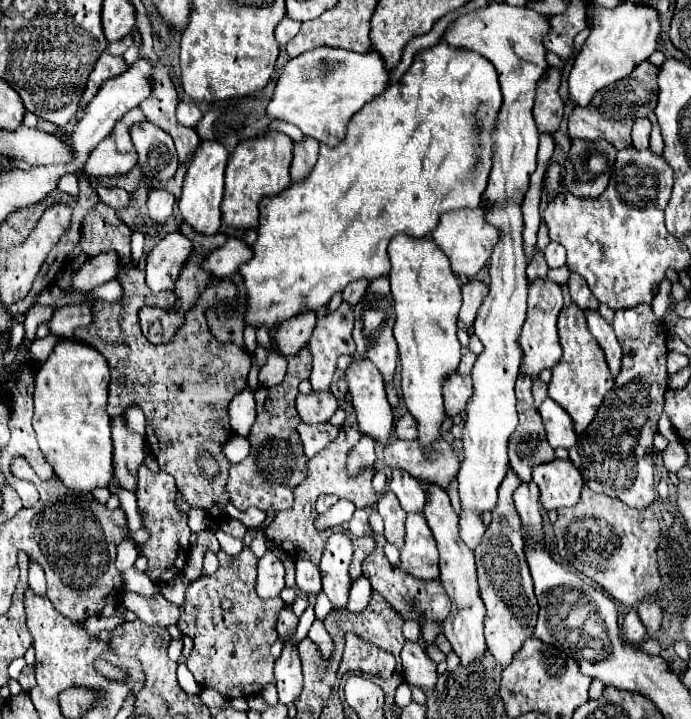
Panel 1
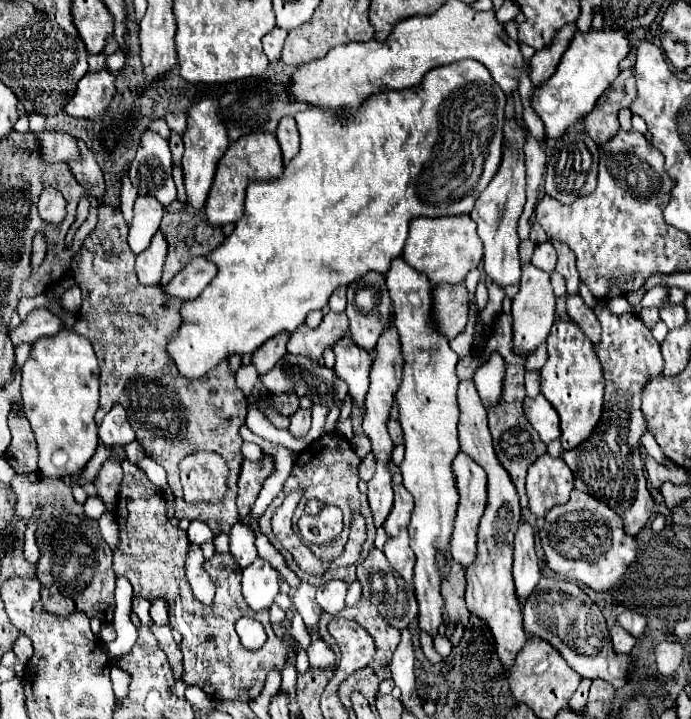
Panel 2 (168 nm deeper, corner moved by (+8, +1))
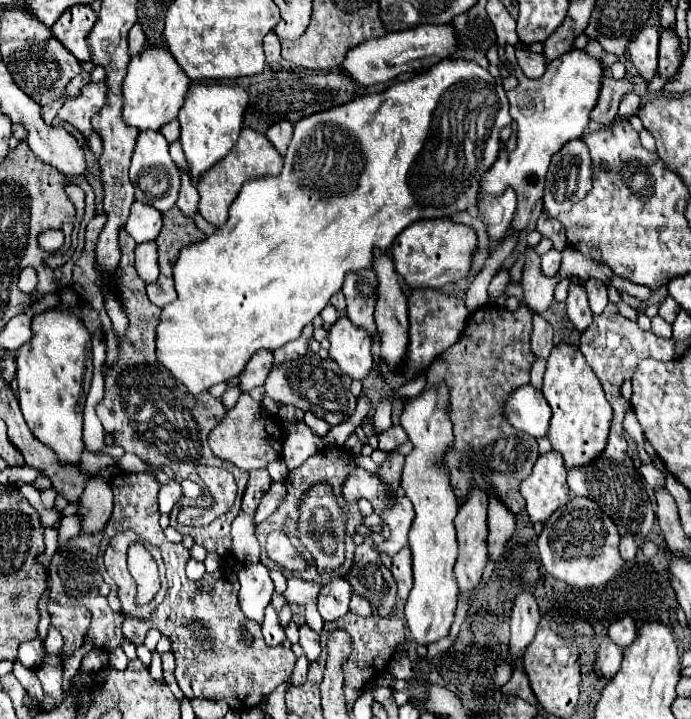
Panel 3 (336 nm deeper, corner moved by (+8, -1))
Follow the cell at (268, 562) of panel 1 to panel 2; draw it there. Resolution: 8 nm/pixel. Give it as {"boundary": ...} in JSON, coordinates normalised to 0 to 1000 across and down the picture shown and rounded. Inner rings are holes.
{"boundary":[[[370,777],[365,786],[350,791],[350,830],[368,850],[388,847],[405,822],[405,805],[399,791],[382,780]]]}

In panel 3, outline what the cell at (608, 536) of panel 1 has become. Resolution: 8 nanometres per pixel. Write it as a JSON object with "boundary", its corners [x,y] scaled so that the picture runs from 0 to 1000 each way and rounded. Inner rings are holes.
{"boundary":[[[828,691],[787,727],[787,736],[779,747],[779,764],[784,786],[799,803],[822,814],[871,816],[903,786],[903,777],[894,766],[894,752],[897,744],[889,725],[857,694]]]}

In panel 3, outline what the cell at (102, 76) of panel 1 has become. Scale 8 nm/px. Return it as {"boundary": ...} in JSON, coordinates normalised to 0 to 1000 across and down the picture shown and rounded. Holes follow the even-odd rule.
{"boundary":[[[151,113],[127,115],[119,121],[113,135],[98,138],[84,154],[84,163],[90,168],[98,168],[113,182],[119,182],[139,218],[145,218],[148,213],[148,196],[139,179],[133,179],[133,163],[153,146],[153,138],[156,138],[156,118]]]}

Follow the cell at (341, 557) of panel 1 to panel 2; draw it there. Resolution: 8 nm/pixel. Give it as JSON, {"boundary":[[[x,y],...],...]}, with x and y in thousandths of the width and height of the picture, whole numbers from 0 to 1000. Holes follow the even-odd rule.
{"boundary":[[[483,805],[483,808],[475,808],[475,811],[460,816],[457,836],[466,844],[466,850],[472,850],[478,855],[486,855],[489,850],[498,847],[501,822],[504,822],[504,811],[492,808],[492,805]]]}

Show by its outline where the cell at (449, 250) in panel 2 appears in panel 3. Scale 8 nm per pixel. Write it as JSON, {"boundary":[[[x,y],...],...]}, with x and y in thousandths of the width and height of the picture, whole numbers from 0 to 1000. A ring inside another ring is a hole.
{"boundary":[[[614,305],[585,318],[567,338],[564,352],[570,360],[573,380],[593,399],[651,402],[660,399],[663,391],[669,391],[671,385],[677,385],[689,338],[692,338],[689,318],[677,313],[666,313],[651,305]]]}

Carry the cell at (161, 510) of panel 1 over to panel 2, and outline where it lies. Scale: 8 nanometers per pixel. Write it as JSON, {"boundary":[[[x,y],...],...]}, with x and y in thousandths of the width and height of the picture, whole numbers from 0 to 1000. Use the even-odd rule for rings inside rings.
{"boundary":[[[185,638],[177,644],[179,652],[179,666],[177,666],[177,677],[174,677],[174,688],[171,688],[171,702],[168,702],[168,727],[174,736],[174,755],[171,761],[162,766],[162,794],[171,803],[182,803],[191,816],[194,816],[194,830],[211,830],[211,833],[223,833],[223,830],[237,830],[243,839],[243,866],[249,875],[255,875],[263,883],[263,894],[260,894],[260,905],[266,908],[266,939],[263,947],[269,953],[284,953],[289,955],[295,964],[301,964],[301,969],[307,972],[347,972],[347,975],[365,975],[376,967],[376,961],[382,958],[385,950],[385,939],[394,930],[408,933],[420,903],[399,886],[399,880],[394,878],[391,861],[388,861],[388,850],[365,850],[356,839],[353,830],[347,828],[347,789],[342,789],[342,780],[336,777],[333,769],[321,769],[321,772],[310,772],[307,777],[298,780],[295,791],[304,797],[310,814],[313,814],[313,830],[307,841],[292,841],[287,833],[281,833],[275,811],[269,805],[269,769],[272,769],[272,747],[266,744],[266,739],[260,739],[258,733],[249,733],[243,727],[240,719],[240,697],[237,697],[237,686],[234,680],[229,680],[226,675],[220,675],[211,663],[211,658],[188,644]],[[347,858],[368,858],[373,861],[382,875],[385,875],[385,897],[373,905],[359,905],[347,897],[344,883],[339,878],[339,866]]]}

